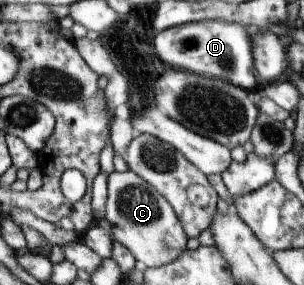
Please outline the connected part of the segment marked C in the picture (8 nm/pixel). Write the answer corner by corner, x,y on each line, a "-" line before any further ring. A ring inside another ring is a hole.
130,169
110,174
106,217
113,225
115,239
121,241
135,259
147,268
169,265
187,249
187,232
171,203
153,185

